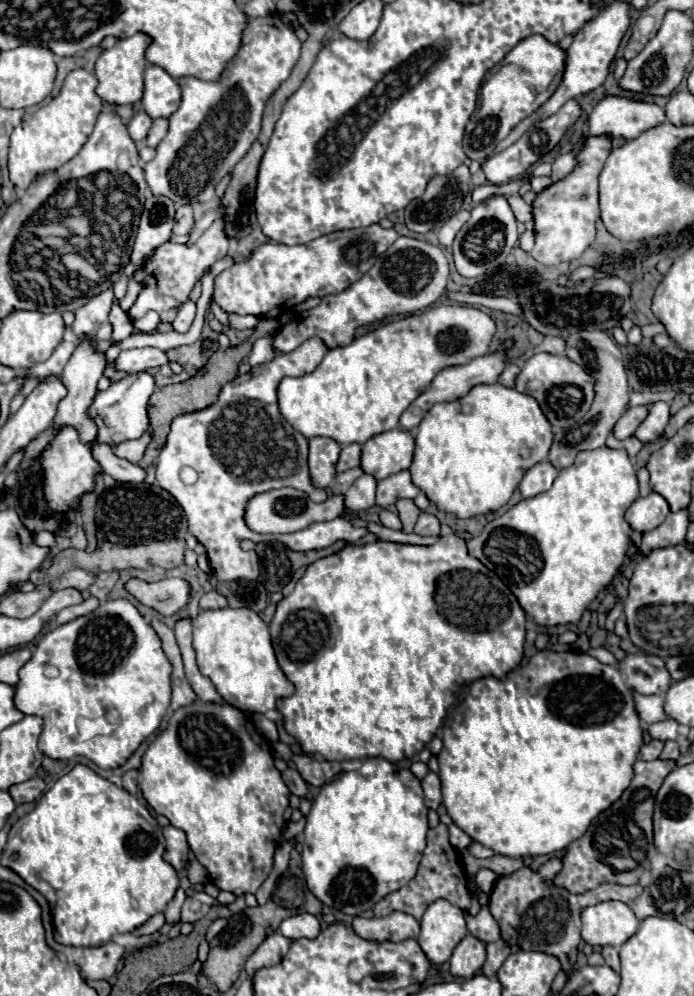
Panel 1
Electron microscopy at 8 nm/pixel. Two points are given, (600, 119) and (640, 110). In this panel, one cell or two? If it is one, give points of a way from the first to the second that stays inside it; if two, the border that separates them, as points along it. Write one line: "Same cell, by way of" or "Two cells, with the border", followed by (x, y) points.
Same cell, by way of (620, 114)

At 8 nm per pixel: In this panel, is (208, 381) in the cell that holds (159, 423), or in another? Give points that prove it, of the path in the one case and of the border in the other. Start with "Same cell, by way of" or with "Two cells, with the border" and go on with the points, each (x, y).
Same cell, by way of (178, 399)

